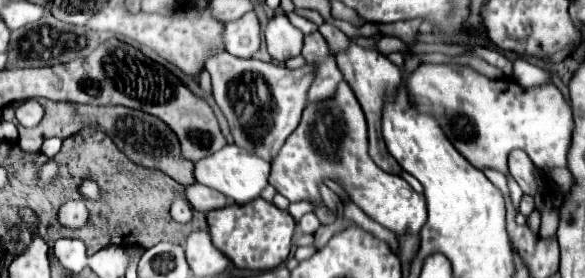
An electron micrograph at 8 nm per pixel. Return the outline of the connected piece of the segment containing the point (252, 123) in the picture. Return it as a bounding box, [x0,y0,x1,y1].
[207,52,315,162]

